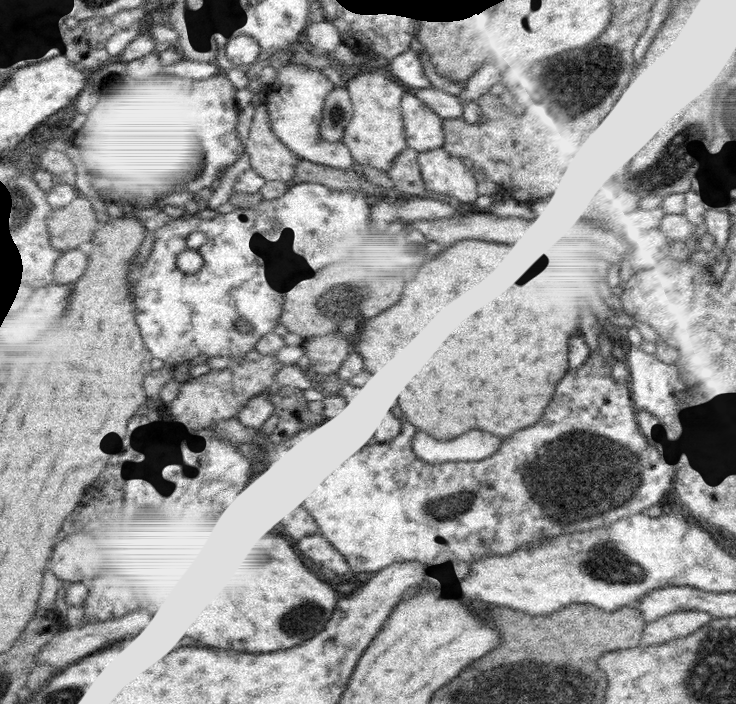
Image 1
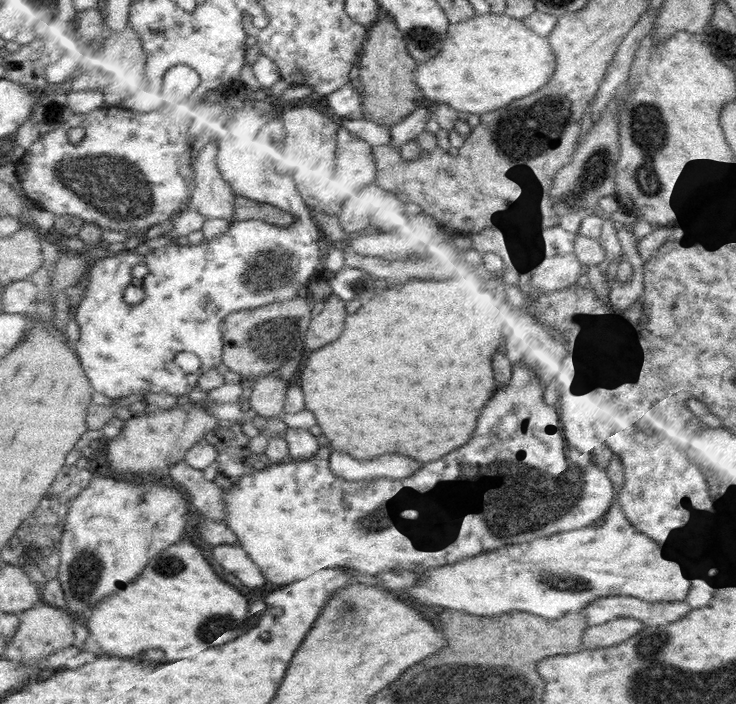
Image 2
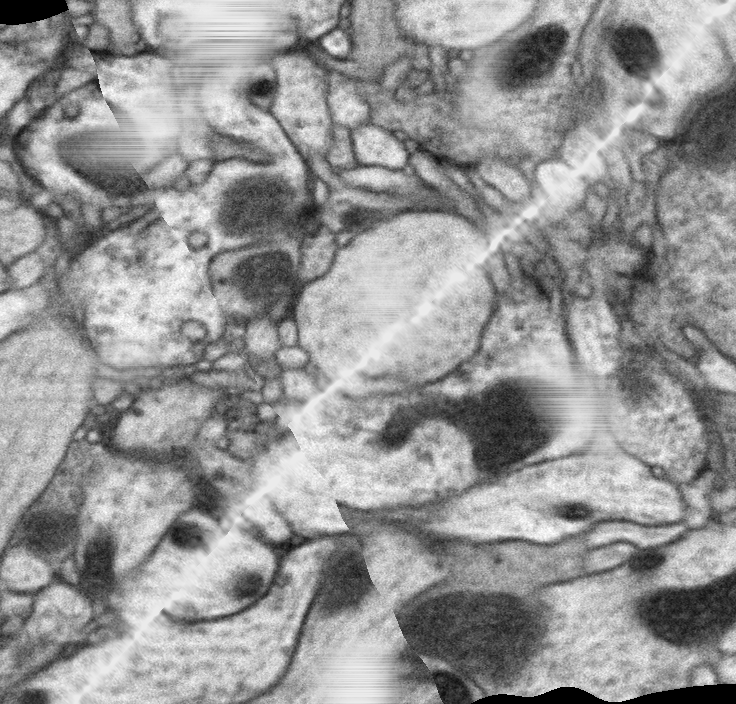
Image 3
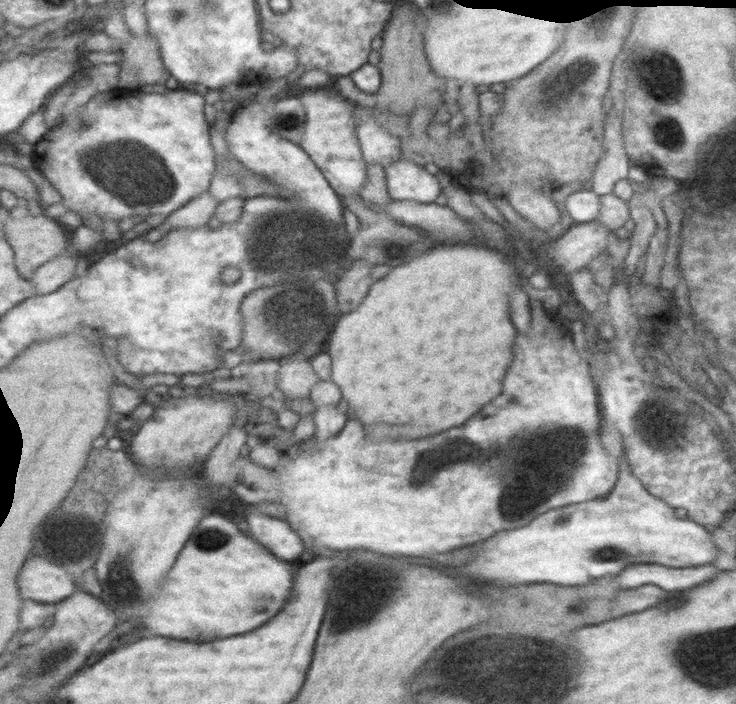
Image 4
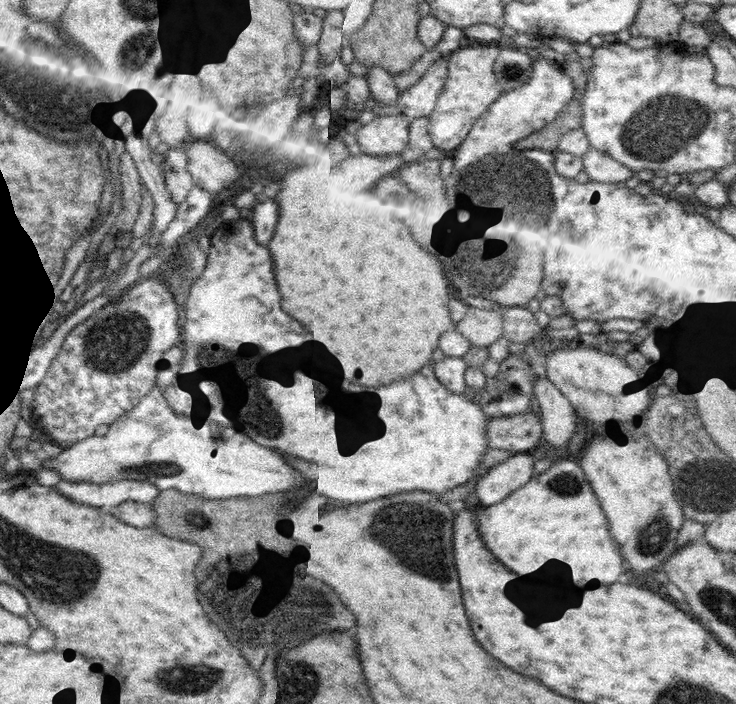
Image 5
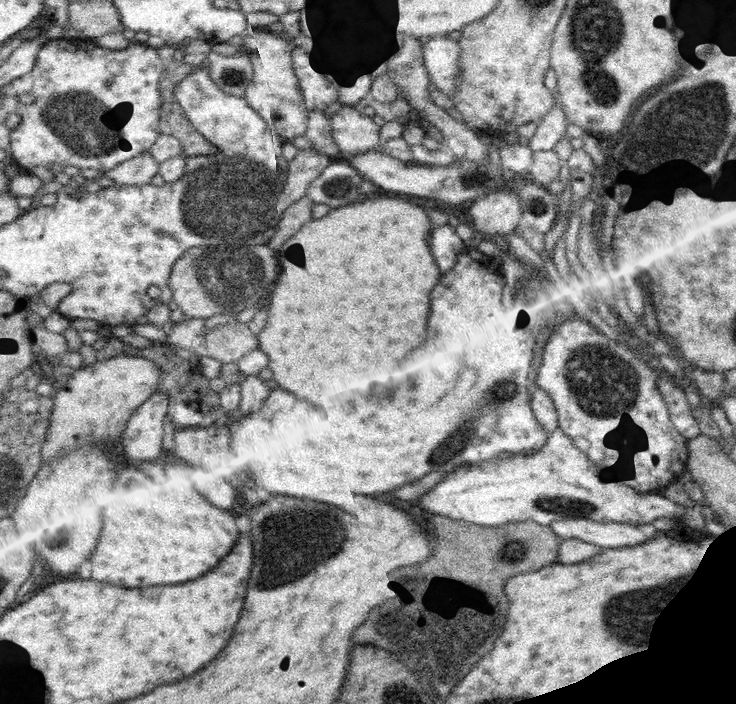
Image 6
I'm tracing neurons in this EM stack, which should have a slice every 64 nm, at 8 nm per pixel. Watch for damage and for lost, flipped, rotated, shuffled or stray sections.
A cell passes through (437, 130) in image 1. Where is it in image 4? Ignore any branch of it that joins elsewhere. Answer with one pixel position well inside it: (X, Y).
(378, 147)

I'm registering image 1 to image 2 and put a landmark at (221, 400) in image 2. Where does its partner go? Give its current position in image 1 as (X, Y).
(277, 363)

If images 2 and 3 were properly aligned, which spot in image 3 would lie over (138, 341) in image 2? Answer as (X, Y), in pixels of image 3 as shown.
(144, 312)

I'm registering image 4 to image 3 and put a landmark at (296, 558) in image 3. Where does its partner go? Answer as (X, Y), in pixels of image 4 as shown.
(307, 575)

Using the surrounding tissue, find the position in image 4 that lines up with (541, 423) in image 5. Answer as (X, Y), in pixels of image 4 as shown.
(236, 477)

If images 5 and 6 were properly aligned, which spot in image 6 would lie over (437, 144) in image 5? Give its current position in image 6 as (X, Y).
(298, 132)

